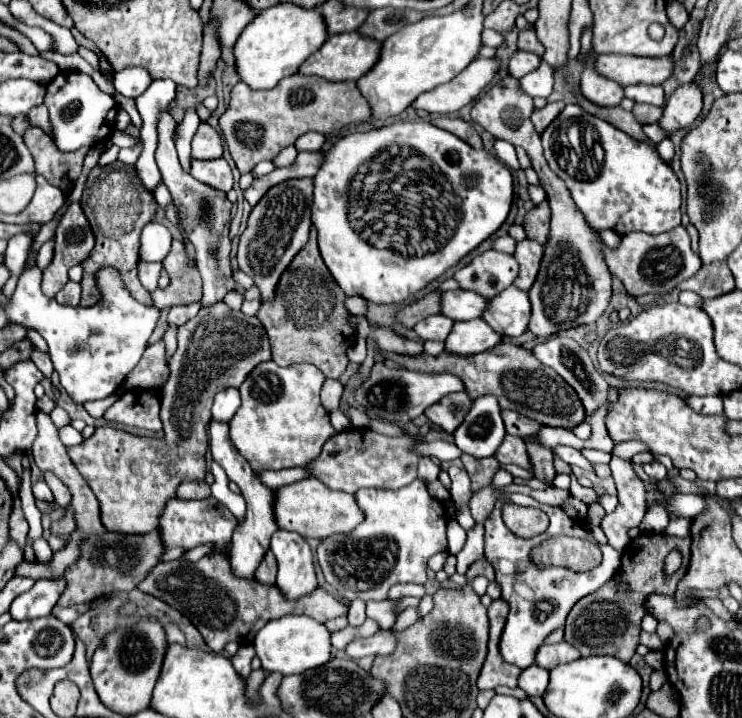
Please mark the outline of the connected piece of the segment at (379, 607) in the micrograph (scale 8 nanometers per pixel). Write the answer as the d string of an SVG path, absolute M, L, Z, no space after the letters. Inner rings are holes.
M369 600L367 602L367 616L373 618L383 630L389 630L395 624L393 608L395 608L395 602L391 602L391 600L381 600L381 602Z

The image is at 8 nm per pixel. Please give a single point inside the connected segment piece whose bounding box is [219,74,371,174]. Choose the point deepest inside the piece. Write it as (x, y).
(258, 124)

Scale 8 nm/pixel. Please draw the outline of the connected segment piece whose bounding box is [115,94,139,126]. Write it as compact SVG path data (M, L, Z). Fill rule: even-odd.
M115 96L115 102L117 102L117 106L119 108L123 108L123 110L127 110L127 114L131 116L131 120L133 120L133 124L135 126L139 126L139 112L135 110L135 100L131 100L131 98L125 98L125 96Z

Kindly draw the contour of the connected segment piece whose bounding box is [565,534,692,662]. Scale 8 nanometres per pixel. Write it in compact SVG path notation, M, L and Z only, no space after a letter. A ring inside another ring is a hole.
M641 534L635 540L631 540L623 552L619 572L607 584L603 584L599 590L595 590L595 594L587 594L587 598L583 598L583 602L577 602L571 608L571 614L567 616L567 624L565 624L565 640L569 644L573 644L581 652L581 656L607 654L607 656L615 656L623 662L629 662L639 644L641 618L647 614L647 606L645 606L647 598L651 594L663 594L663 596L675 594L679 580L683 578L689 567L691 543L690 536L675 538L675 536L665 534ZM673 549L681 552L681 568L677 574L665 576L663 560L669 554L669 550ZM621 582L625 582L629 586L629 592L623 592L619 588Z

